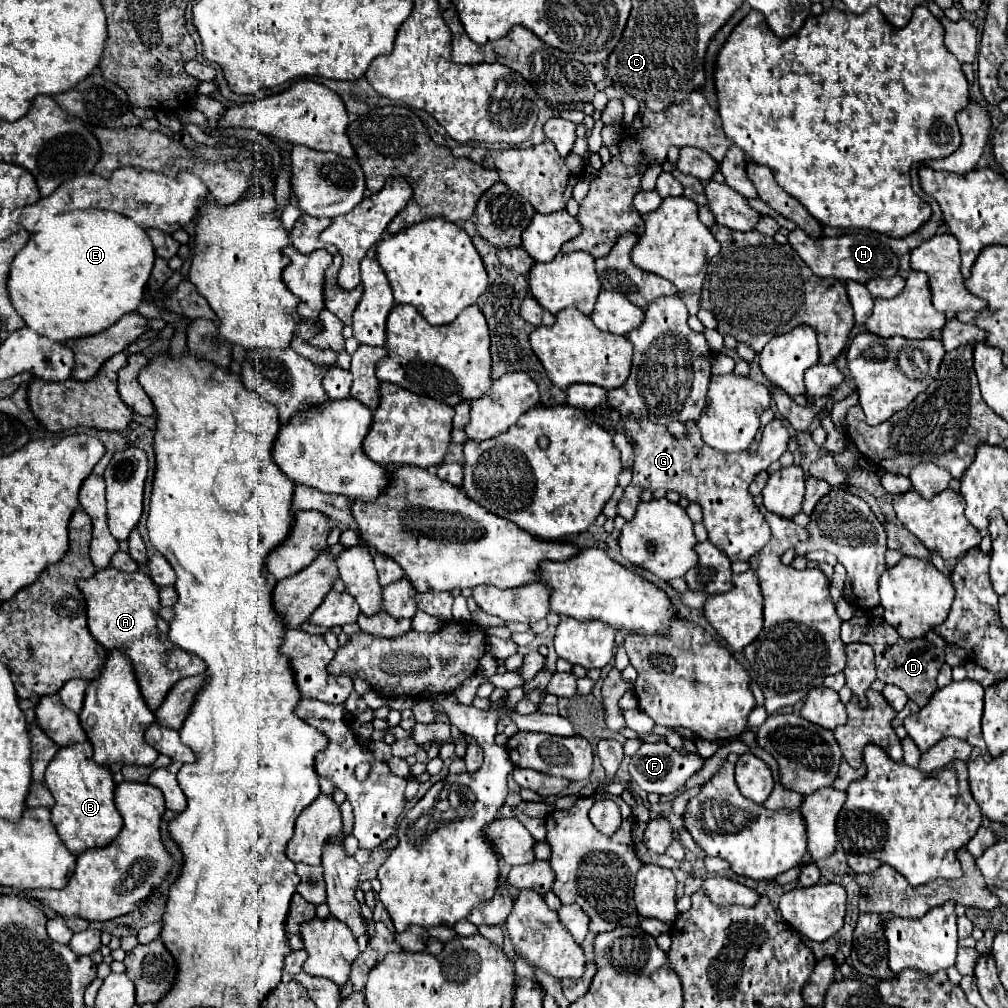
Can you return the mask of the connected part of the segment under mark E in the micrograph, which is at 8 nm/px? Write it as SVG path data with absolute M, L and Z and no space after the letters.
M74 210L54 216L30 236L28 244L12 260L6 288L14 310L22 316L30 330L50 340L64 342L96 334L118 322L124 314L134 312L142 302L154 258L156 254L148 234L130 218L110 210Z

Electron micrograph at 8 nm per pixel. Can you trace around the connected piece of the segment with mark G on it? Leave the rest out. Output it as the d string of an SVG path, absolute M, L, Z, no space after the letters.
M622 418L622 424L624 434L634 442L634 468L632 468L634 476L618 504L618 516L630 520L636 512L636 506L640 504L640 494L644 490L656 488L674 490L680 496L688 498L690 502L700 504L708 540L714 546L718 546L730 558L730 562L736 560L748 562L748 558L754 556L758 548L764 548L764 544L770 540L772 534L764 516L758 512L748 492L748 486L762 470L766 470L772 462L776 462L786 450L790 432L780 418L774 418L764 428L756 454L714 452L714 448L706 448L706 444L702 444L696 424L686 424L688 436L684 440L676 440L674 436L668 434L666 428L656 426L650 420Z

